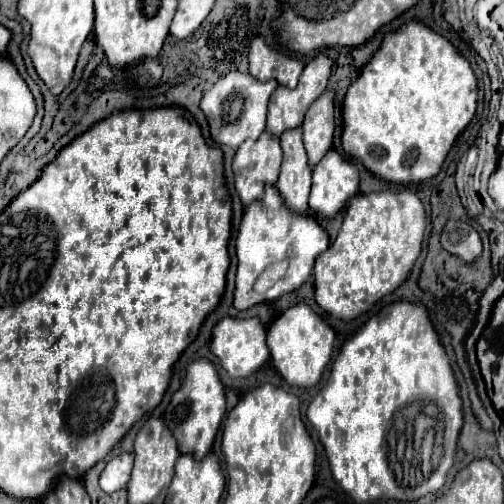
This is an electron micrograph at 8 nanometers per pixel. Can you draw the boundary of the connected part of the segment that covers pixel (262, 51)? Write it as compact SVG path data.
M256 38L248 50L248 60L250 60L250 74L260 80L276 80L278 84L286 88L294 88L298 84L300 72L302 72L302 62L286 56L272 46L266 44L264 38Z

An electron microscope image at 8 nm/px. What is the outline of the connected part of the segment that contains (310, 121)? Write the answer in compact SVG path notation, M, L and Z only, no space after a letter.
M324 92L320 98L316 98L302 122L302 140L308 152L310 166L316 166L320 158L326 154L326 150L330 150L332 146L332 136L334 136L332 98L334 98L332 92Z

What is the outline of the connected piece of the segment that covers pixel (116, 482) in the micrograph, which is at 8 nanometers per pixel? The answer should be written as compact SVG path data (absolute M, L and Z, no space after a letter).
M122 452L114 456L100 474L100 488L108 494L124 488L132 474L132 462L134 462L134 456L130 452Z

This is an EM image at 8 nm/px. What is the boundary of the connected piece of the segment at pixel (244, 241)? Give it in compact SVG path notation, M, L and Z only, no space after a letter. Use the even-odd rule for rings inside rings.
M274 186L266 188L266 196L262 198L262 202L252 202L250 206L246 206L236 238L238 272L234 308L246 310L254 304L278 300L280 296L298 290L310 278L314 260L318 258L318 254L328 250L328 244L330 240L326 230L312 216L294 216L282 204L278 190Z

